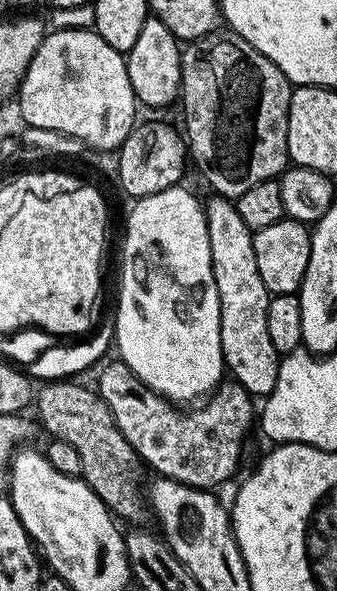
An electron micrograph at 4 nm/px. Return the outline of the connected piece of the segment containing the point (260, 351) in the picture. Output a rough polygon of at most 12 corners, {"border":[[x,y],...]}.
{"border":[[232,198],[205,212],[226,372],[277,387],[268,293]]}

